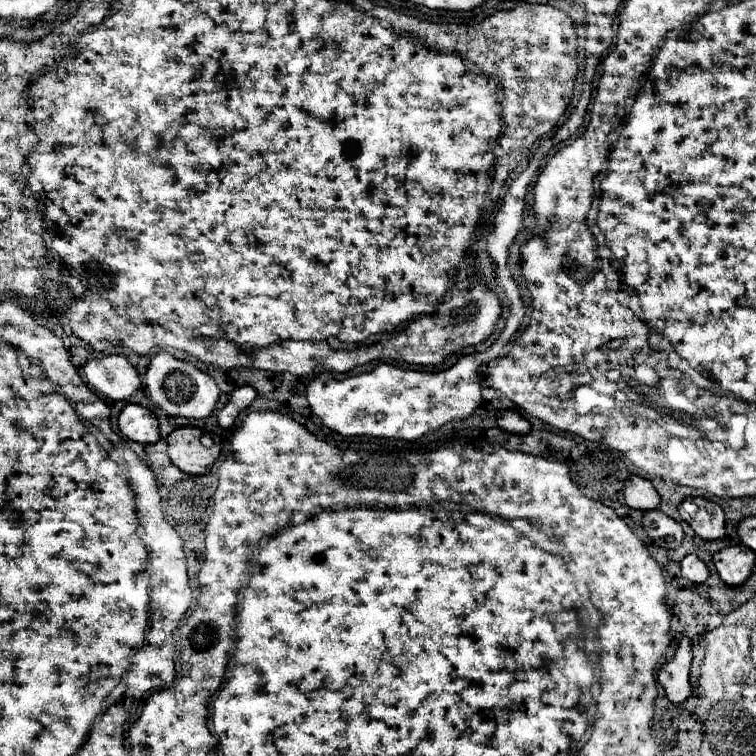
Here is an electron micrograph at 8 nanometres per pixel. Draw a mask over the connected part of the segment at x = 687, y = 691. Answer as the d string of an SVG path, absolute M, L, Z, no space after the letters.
M683 638L679 642L675 658L659 670L659 682L673 704L683 704L691 696L691 682L689 682L691 660L693 660L691 640Z

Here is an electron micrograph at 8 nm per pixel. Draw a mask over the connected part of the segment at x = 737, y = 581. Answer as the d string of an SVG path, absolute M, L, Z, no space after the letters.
M741 544L729 546L713 554L713 564L725 584L741 586L755 568L755 552Z

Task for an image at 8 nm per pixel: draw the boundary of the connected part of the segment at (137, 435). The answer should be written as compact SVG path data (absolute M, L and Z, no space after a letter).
M127 404L119 414L119 430L133 442L153 444L159 442L159 422L151 410L139 404Z

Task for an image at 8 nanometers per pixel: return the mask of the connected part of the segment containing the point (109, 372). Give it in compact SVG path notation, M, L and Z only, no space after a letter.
M123 354L91 358L83 366L83 374L93 390L105 394L111 400L129 400L141 386L137 370Z

